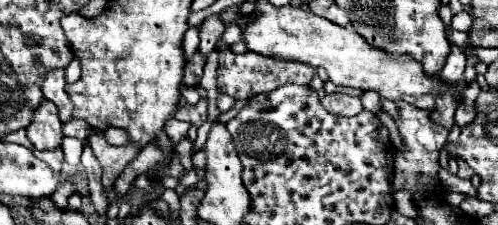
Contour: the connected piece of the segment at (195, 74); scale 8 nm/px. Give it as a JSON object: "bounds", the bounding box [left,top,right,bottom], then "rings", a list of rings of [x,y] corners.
{"bounds":[184,55,204,87],"rings":[[[196,55],[192,61],[186,63],[186,69],[184,69],[184,85],[192,85],[192,87],[198,85],[200,75],[202,75],[202,65],[204,65],[204,59],[200,55]]]}

